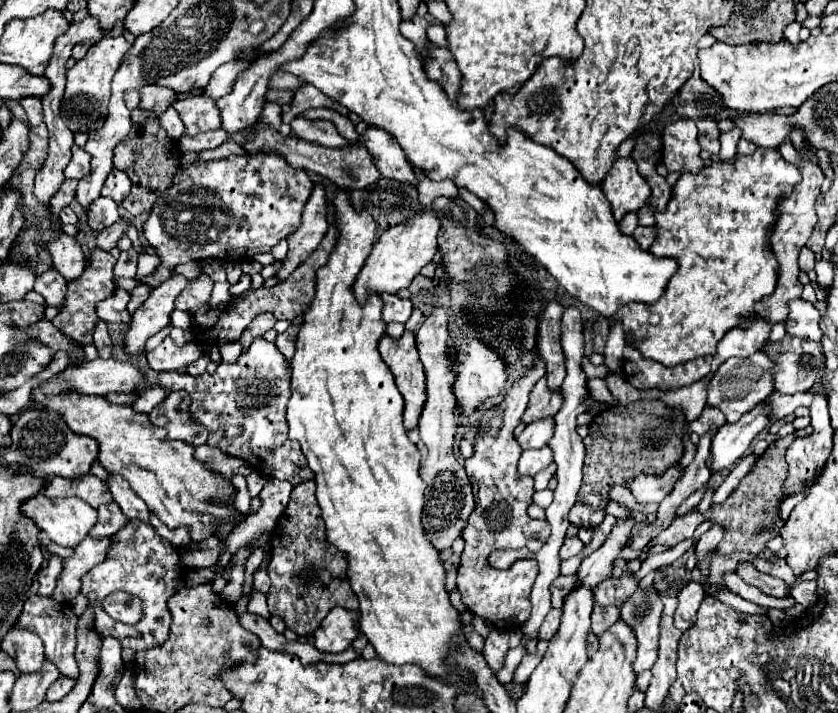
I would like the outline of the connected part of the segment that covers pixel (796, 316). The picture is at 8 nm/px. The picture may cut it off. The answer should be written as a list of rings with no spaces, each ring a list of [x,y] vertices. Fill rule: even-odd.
[[[792,300],[790,302],[790,314],[786,318],[786,332],[820,342],[822,330],[820,330],[820,312],[812,302],[806,300]]]

